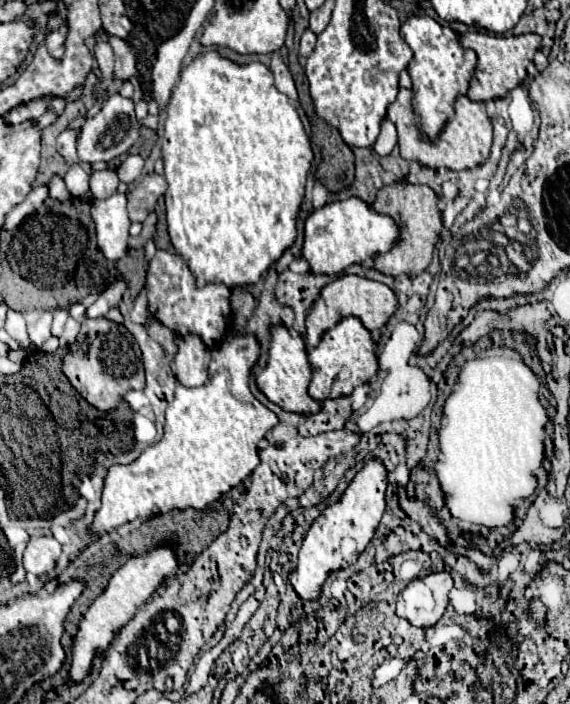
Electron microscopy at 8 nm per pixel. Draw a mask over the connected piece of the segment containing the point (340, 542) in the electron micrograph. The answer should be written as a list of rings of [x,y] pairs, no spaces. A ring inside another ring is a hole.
[[[373,457],[353,477],[353,481],[339,497],[339,501],[325,507],[321,515],[311,523],[299,549],[297,579],[293,585],[303,599],[317,599],[327,573],[355,563],[357,557],[363,553],[363,549],[369,545],[385,513],[385,489],[387,489],[387,469],[381,459]]]

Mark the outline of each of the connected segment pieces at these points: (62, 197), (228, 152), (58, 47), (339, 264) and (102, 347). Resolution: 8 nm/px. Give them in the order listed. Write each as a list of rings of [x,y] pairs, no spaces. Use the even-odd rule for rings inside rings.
[[[53,177],[53,179],[51,179],[51,183],[49,183],[49,197],[51,197],[51,199],[59,199],[61,203],[65,203],[65,201],[71,199],[71,193],[69,193],[69,189],[65,187],[65,183],[63,183],[61,177]]]
[[[205,51],[199,53],[183,71],[179,77],[179,83],[175,85],[171,93],[171,101],[167,107],[167,119],[165,119],[165,137],[163,137],[163,161],[165,161],[165,179],[167,179],[167,191],[165,191],[165,209],[167,209],[167,231],[171,237],[173,247],[177,253],[187,261],[191,271],[197,277],[197,285],[205,283],[223,283],[227,287],[237,285],[251,285],[261,279],[261,275],[281,257],[281,253],[295,241],[297,237],[297,213],[303,201],[305,193],[305,177],[313,161],[313,151],[309,137],[303,129],[303,123],[287,99],[287,95],[279,93],[273,85],[273,75],[269,67],[265,67],[259,61],[237,65],[231,59],[223,57],[219,51]]]
[[[59,29],[47,37],[47,47],[49,47],[51,55],[57,59],[63,57],[63,41],[65,41],[65,29]]]
[[[349,197],[345,201],[327,203],[307,217],[301,257],[309,263],[311,273],[333,275],[341,273],[353,263],[361,263],[365,259],[389,251],[395,245],[397,237],[399,227],[391,217],[375,213],[365,201],[357,197]]]
[[[107,317],[85,319],[77,335],[77,343],[63,359],[63,373],[71,385],[97,409],[111,411],[119,405],[121,397],[129,389],[143,389],[145,375],[141,363],[141,351],[135,349],[133,335],[119,323]]]

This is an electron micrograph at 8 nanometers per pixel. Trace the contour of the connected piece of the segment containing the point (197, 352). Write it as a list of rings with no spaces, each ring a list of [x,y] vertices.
[[[189,333],[177,339],[177,381],[185,387],[199,387],[207,381],[207,369],[211,363],[211,353],[199,335]]]

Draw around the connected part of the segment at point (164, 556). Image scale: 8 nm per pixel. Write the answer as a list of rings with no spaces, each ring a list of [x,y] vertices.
[[[159,547],[151,553],[145,553],[141,557],[129,559],[109,581],[107,589],[93,601],[93,605],[87,609],[79,633],[73,639],[73,661],[71,661],[71,679],[73,681],[83,681],[83,677],[91,671],[93,657],[99,651],[107,651],[115,633],[133,617],[137,607],[145,605],[145,601],[155,593],[155,589],[161,585],[161,581],[167,575],[173,575],[177,571],[177,559],[173,549],[169,547]]]

